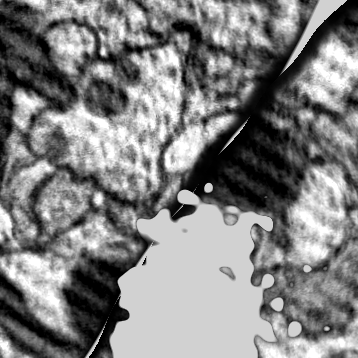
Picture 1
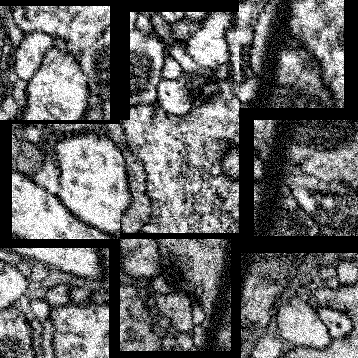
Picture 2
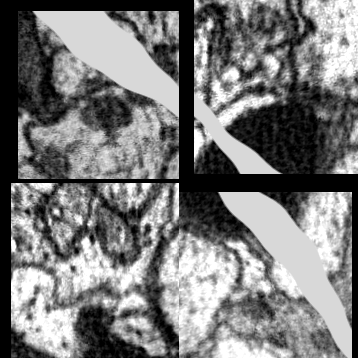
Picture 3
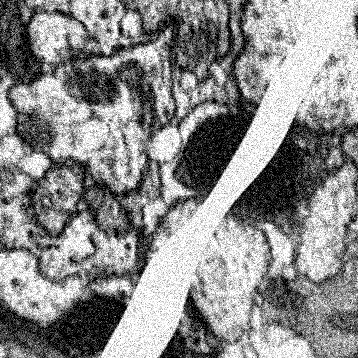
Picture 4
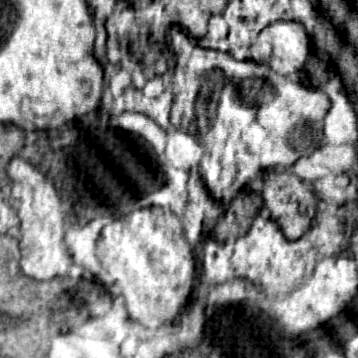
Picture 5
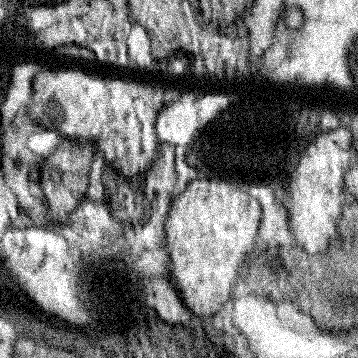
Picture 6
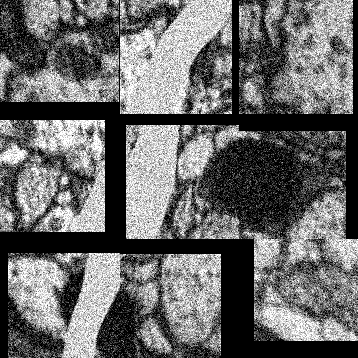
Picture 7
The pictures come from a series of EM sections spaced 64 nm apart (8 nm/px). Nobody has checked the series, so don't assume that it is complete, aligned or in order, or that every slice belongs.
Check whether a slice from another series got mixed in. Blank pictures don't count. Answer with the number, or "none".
2

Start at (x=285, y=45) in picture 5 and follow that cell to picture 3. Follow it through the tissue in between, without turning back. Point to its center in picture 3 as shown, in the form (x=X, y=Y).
(x=72, y=70)

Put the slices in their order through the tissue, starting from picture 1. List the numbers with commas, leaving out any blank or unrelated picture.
1, 7, 6, 3, 4, 5

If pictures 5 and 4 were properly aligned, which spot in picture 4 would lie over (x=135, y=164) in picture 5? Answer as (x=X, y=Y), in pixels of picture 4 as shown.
(x=208, y=157)

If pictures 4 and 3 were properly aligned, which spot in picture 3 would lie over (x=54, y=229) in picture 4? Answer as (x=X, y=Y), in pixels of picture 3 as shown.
(x=64, y=247)

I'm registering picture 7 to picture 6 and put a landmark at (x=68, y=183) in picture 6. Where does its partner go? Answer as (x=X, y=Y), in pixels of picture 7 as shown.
(x=40, y=194)

